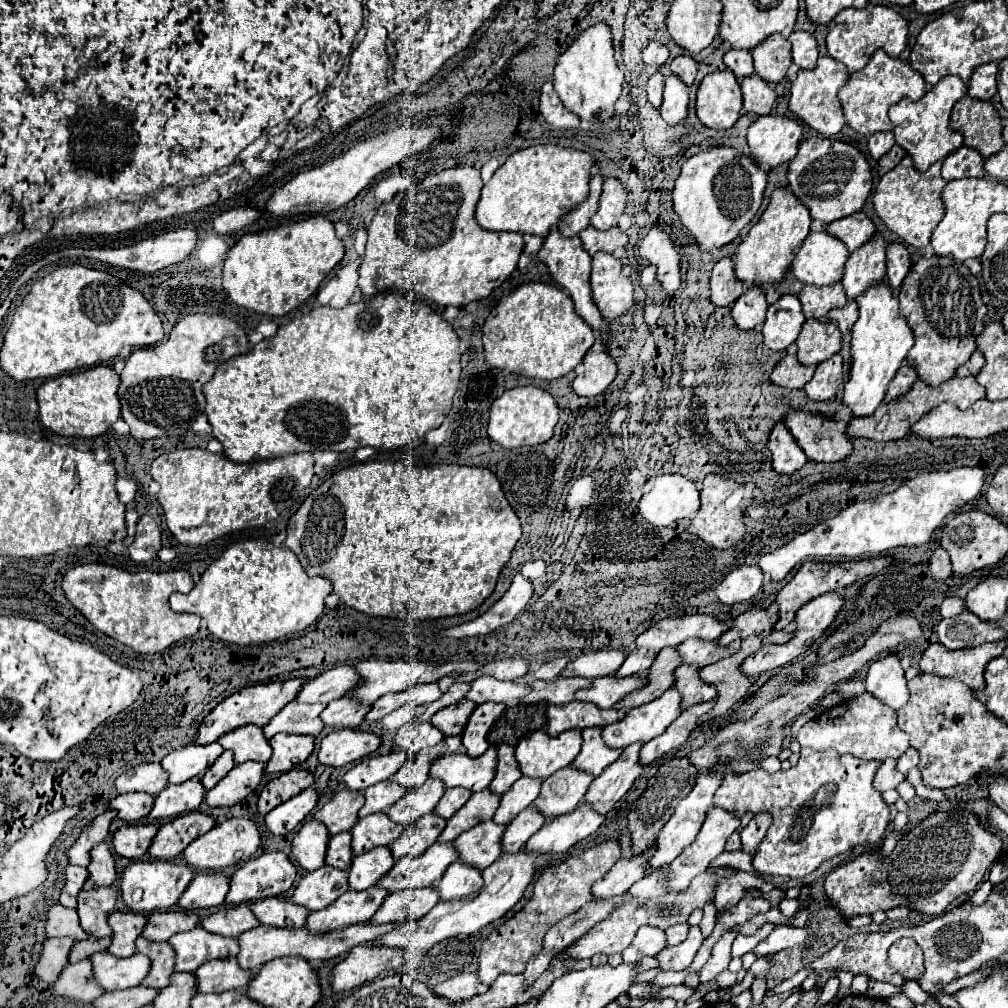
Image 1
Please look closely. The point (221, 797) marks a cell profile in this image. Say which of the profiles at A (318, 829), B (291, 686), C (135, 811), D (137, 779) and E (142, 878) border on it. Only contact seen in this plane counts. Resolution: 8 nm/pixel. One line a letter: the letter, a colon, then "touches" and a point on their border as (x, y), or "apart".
A: apart
B: apart
C: apart
D: apart
E: apart

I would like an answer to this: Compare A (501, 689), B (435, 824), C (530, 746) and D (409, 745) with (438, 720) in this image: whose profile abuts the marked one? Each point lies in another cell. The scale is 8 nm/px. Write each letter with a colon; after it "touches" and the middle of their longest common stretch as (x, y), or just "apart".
A: touches (471, 700)
B: apart
C: apart
D: touches (437, 728)

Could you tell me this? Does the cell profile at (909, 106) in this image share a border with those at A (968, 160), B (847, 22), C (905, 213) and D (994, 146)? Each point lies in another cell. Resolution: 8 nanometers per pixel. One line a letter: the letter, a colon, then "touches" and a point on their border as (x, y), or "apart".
A: touches (952, 152)
B: apart
C: touches (917, 167)
D: touches (949, 120)

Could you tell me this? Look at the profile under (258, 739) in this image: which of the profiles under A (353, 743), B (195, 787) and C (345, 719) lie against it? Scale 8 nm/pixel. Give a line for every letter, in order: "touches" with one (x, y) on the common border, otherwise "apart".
A: apart
B: apart
C: apart

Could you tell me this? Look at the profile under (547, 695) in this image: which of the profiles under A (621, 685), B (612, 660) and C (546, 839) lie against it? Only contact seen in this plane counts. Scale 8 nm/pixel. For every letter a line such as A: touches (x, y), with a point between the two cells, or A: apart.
A: touches (581, 688)
B: touches (575, 677)
C: apart

